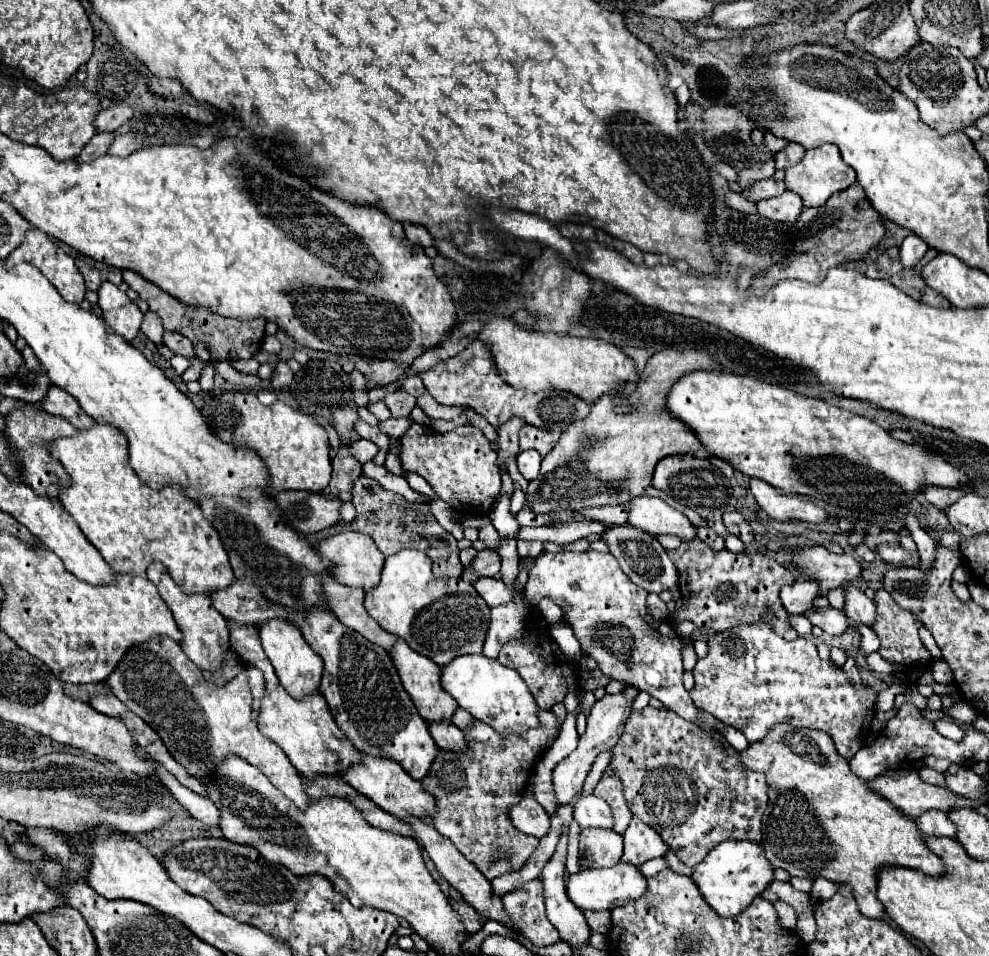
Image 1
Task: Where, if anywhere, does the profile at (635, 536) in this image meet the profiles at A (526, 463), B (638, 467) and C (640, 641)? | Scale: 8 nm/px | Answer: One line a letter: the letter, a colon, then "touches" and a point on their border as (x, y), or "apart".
A: apart
B: apart
C: touches (627, 574)

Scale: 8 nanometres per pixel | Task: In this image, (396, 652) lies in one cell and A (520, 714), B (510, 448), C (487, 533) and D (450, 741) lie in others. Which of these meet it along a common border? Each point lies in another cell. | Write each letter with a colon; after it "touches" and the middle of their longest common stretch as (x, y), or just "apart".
A: touches (446, 690)
B: apart
C: apart
D: touches (439, 720)

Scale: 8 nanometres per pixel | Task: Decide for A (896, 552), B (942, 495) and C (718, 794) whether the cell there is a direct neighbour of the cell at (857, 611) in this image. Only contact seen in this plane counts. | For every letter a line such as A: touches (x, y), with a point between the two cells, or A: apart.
A: apart
B: apart
C: apart

